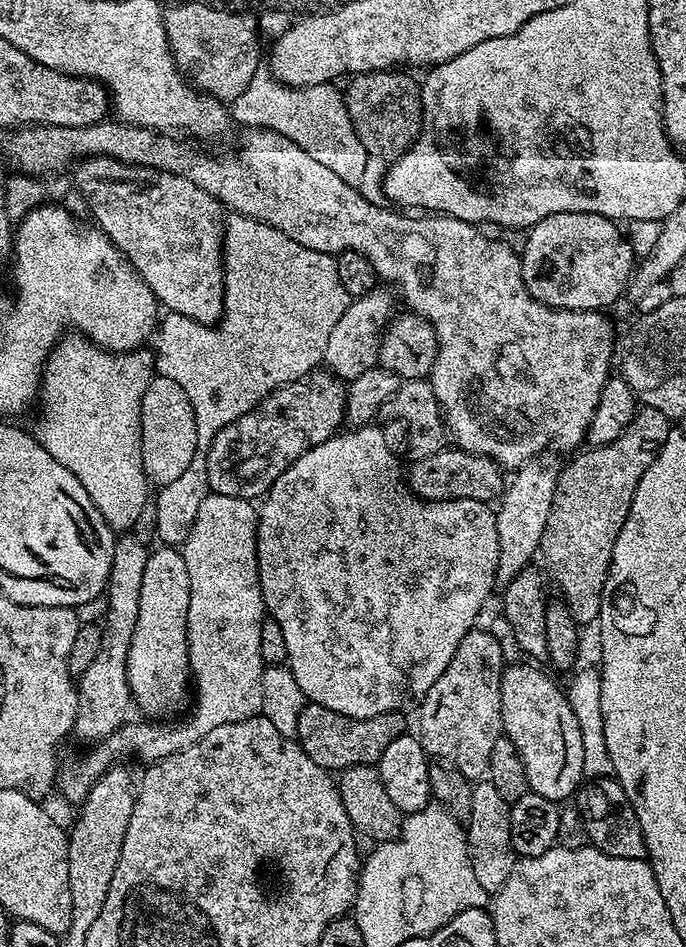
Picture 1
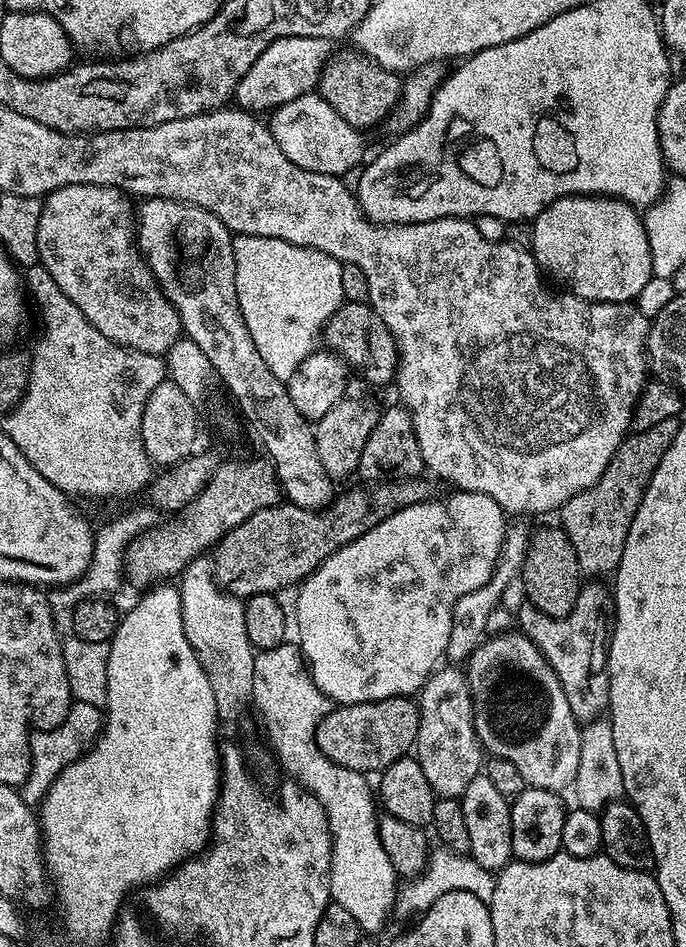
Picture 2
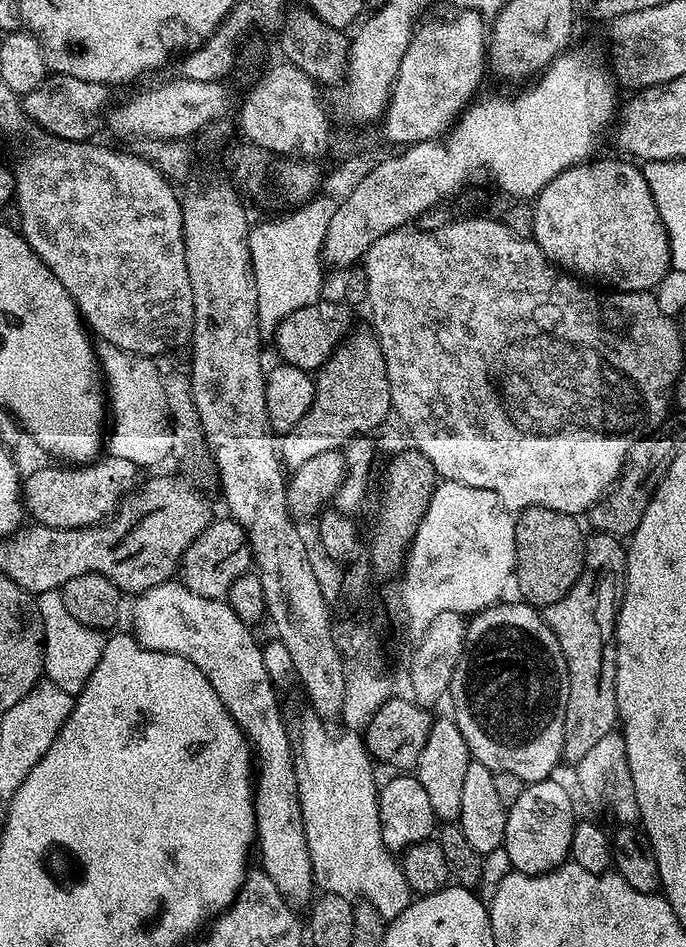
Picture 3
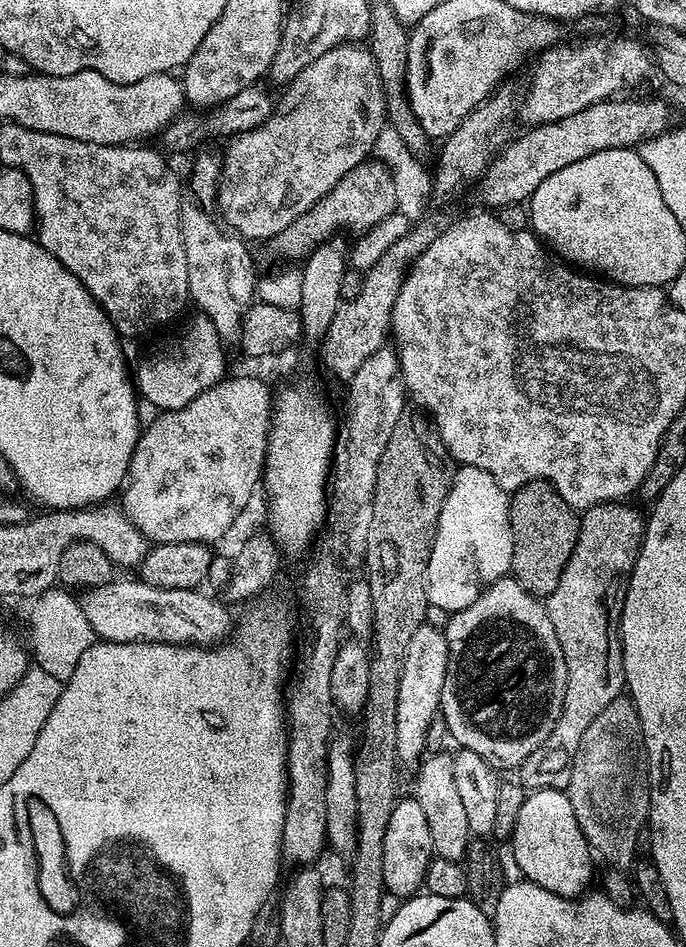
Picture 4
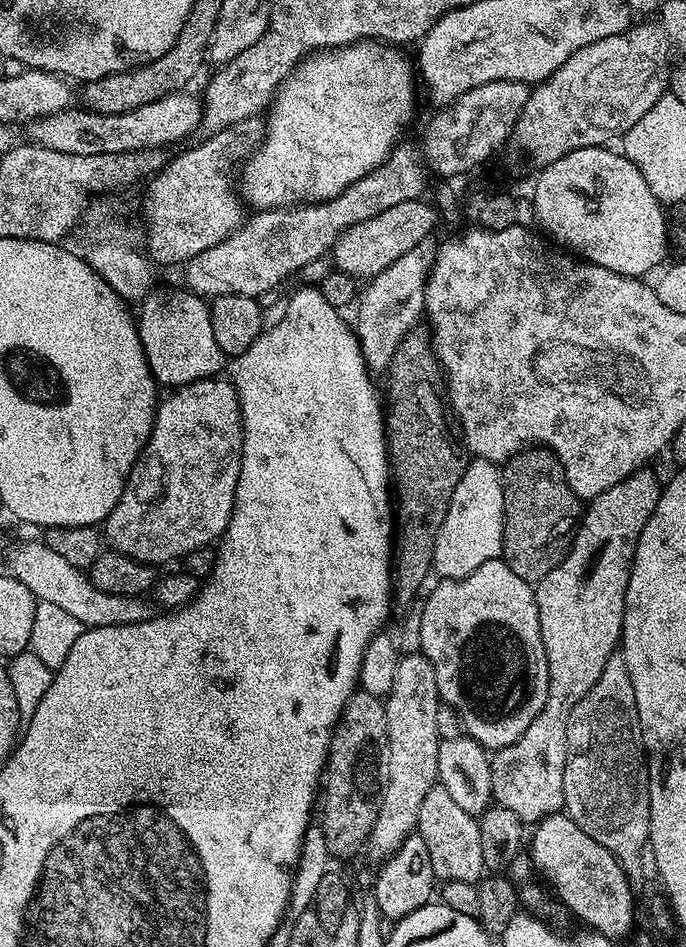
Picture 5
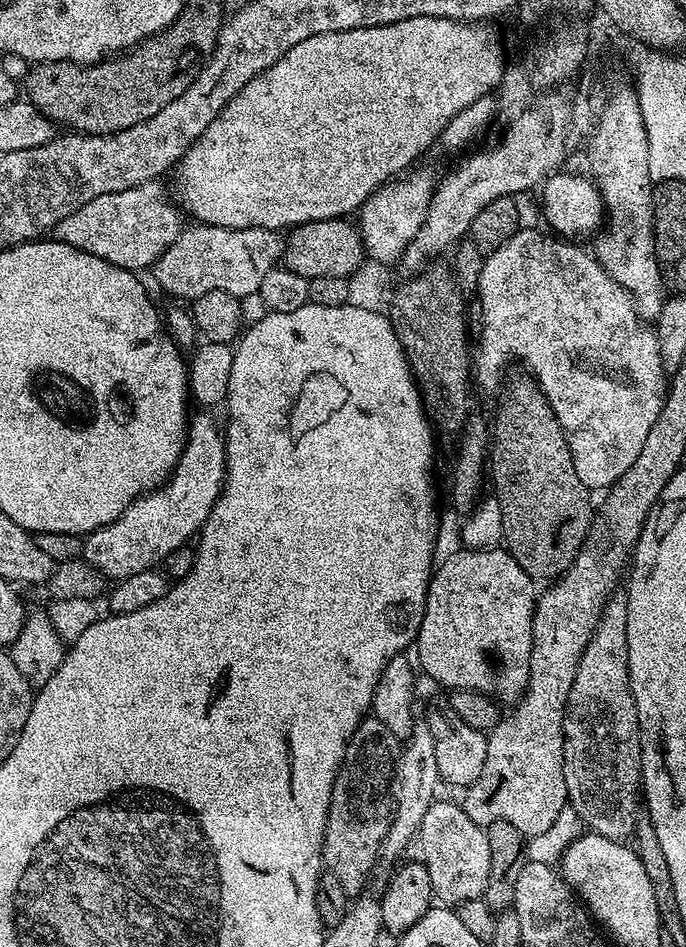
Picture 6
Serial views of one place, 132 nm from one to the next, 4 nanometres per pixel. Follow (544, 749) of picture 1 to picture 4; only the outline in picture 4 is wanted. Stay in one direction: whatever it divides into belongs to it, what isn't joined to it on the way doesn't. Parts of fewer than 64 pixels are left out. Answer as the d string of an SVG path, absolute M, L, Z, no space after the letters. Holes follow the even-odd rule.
M505 578L495 580L478 598L474 598L474 602L470 602L470 606L466 606L466 610L451 613L447 620L448 625L443 625L442 631L448 647L448 669L446 682L442 682L439 715L444 717L448 736L456 739L460 748L474 750L474 754L486 758L488 765L494 769L519 769L520 764L526 762L526 758L550 738L550 730L554 730L558 714L562 714L562 698L566 698L566 658L562 654L562 646L558 646L558 634L554 634L554 625L550 623L547 607L537 597L531 596L515 578Z

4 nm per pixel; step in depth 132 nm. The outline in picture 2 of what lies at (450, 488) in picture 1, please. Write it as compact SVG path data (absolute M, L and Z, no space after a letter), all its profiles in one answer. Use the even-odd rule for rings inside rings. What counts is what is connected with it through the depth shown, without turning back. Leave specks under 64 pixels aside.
M424 479L389 480L352 488L349 492L341 491L327 508L319 512L311 512L291 502L279 502L272 508L259 509L240 525L225 532L211 549L212 578L231 596L241 598L263 592L280 594L283 588L291 589L306 579L330 554L354 542L354 538L378 526L378 522L390 514L433 499L433 481Z

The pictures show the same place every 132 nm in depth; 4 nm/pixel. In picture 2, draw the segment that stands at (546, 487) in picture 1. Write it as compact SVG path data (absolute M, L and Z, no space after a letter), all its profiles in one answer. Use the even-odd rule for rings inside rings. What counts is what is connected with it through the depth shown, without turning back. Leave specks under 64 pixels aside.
M509 523L505 527L498 560L494 566L494 570L490 574L490 578L486 582L486 586L482 586L470 594L458 598L458 602L452 611L452 629L450 630L450 640L446 649L447 659L448 656L452 659L449 661L467 661L468 657L474 654L474 650L478 650L478 646L484 643L490 632L490 629L488 629L488 615L495 610L496 603L504 596L504 591L515 580L517 583L521 579L524 563L526 562L526 554L528 553L529 539L530 528L527 528L524 524Z

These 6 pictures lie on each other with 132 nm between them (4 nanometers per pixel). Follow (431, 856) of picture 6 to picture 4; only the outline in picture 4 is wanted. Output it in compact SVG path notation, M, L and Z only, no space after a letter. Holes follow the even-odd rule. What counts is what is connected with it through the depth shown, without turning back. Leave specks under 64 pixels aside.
M441 750L425 755L419 761L420 769L416 772L416 792L414 798L426 814L430 825L430 842L436 856L447 860L463 861L468 852L468 845L473 839L470 825L466 818L466 809L462 806L458 789L454 782L454 762L447 751Z

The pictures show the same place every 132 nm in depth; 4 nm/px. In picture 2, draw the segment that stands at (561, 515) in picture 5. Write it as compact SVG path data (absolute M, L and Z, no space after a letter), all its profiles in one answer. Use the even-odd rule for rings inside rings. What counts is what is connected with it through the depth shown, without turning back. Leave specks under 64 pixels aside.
M540 528L531 533L528 553L522 573L522 585L527 603L550 618L562 618L574 610L574 602L582 587L582 573L574 548L570 546L568 535L563 528Z

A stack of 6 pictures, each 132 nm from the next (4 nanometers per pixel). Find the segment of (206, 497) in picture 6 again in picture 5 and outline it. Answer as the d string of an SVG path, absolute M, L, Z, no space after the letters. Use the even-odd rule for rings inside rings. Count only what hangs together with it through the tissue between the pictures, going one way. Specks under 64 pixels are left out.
M209 378L182 385L157 403L150 438L128 475L118 506L114 506L106 521L106 540L115 551L143 564L161 566L171 560L183 561L194 550L215 545L228 529L242 466L244 423L236 387L222 379Z

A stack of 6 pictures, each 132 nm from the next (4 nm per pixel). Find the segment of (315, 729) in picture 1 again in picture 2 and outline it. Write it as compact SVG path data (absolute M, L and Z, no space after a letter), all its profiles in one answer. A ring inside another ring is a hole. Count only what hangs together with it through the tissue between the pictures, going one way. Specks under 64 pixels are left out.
M395 696L378 702L366 702L365 704L342 704L333 707L332 712L326 714L318 722L316 740L317 750L338 766L348 767L350 770L363 774L379 774L394 762L409 755L415 749L418 738L418 726L420 725L420 705L415 699L406 696Z

